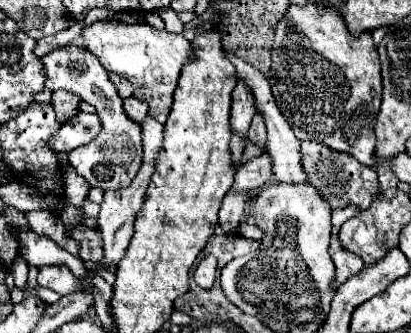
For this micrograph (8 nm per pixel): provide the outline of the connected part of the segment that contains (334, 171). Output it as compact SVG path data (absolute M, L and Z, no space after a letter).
M316 141L300 143L300 151L302 151L304 171L308 173L308 185L316 187L320 197L326 197L332 209L340 209L344 205L356 205L360 211L364 211L378 197L380 187L378 187L376 171L358 163L352 155L334 151L328 145L322 145Z

